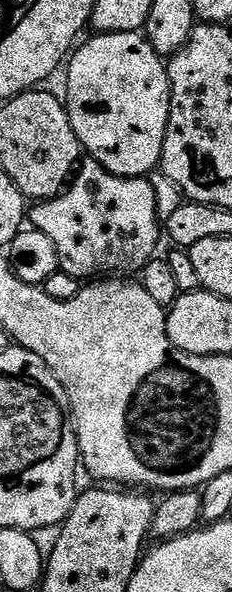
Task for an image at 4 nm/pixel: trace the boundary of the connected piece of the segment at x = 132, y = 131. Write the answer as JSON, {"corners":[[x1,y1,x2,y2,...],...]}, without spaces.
{"corners":[[109,31,107,33,96,33,91,36,93,39,89,43,81,42,79,46,71,52,66,63,68,71,68,95,66,94,66,106,70,125,74,125,74,133,78,137,81,148,97,163,102,164,107,171,114,173,123,179,143,179,151,176,152,172,160,167,160,158,164,148,164,138,168,135,168,122,170,121,170,81,168,80,168,69,165,60,156,50,149,45,147,38,143,34,134,31]]}

